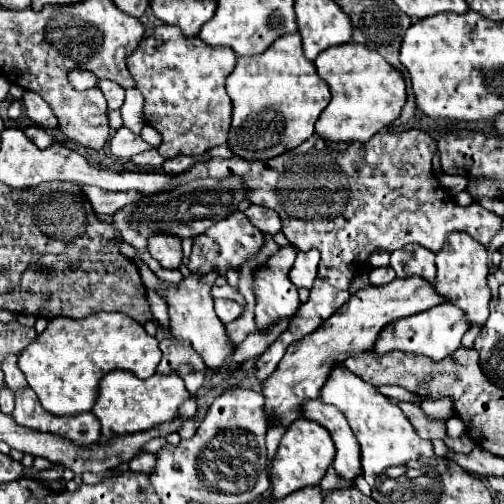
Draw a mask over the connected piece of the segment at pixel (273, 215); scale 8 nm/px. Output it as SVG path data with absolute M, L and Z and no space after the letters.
M251 205L247 211L245 211L247 219L263 233L279 233L281 231L281 219L277 215L277 211L273 209L267 209L267 207L261 207L261 205Z

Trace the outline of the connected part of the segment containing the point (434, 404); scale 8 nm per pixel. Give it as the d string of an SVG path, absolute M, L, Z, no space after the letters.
M441 397L441 399L425 399L421 403L425 415L431 415L431 419L441 419L447 421L453 415L453 399L451 397Z

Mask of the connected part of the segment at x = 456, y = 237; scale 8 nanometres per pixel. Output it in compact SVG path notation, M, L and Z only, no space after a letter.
M451 233L443 245L443 249L437 253L437 283L435 291L447 301L457 305L463 313L469 325L483 325L489 317L489 299L491 291L487 287L487 275L489 275L489 263L487 263L487 249L477 243L467 233Z

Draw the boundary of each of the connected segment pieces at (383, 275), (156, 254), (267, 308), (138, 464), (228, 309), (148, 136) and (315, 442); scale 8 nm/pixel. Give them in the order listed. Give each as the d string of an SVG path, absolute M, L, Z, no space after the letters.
M377 267L377 269L371 269L369 273L369 283L371 285L385 285L385 283L391 283L395 279L395 271L391 271L391 267Z
M153 235L149 239L147 251L151 253L153 259L159 261L163 269L179 269L183 261L183 251L181 251L181 239L173 235Z
M281 247L263 265L263 269L255 275L255 297L257 297L255 323L257 323L259 331L265 331L267 327L271 327L273 323L279 323L283 319L291 319L301 305L299 295L297 295L297 287L289 281L289 269L293 267L293 261L295 261L295 249L293 247Z
M139 453L131 459L129 467L133 471L143 471L143 473L151 473L155 469L155 453Z
M215 299L215 313L227 325L227 323L231 323L231 321L235 321L239 317L241 305L231 301L231 299Z
M145 124L142 128L140 136L144 141L155 148L158 148L162 141L161 134L156 129L151 127L151 125L147 124Z
M297 419L295 423L291 423L271 461L273 499L283 499L289 493L299 491L307 485L319 485L327 467L333 463L333 457L335 457L335 447L329 431L323 425L307 419Z

